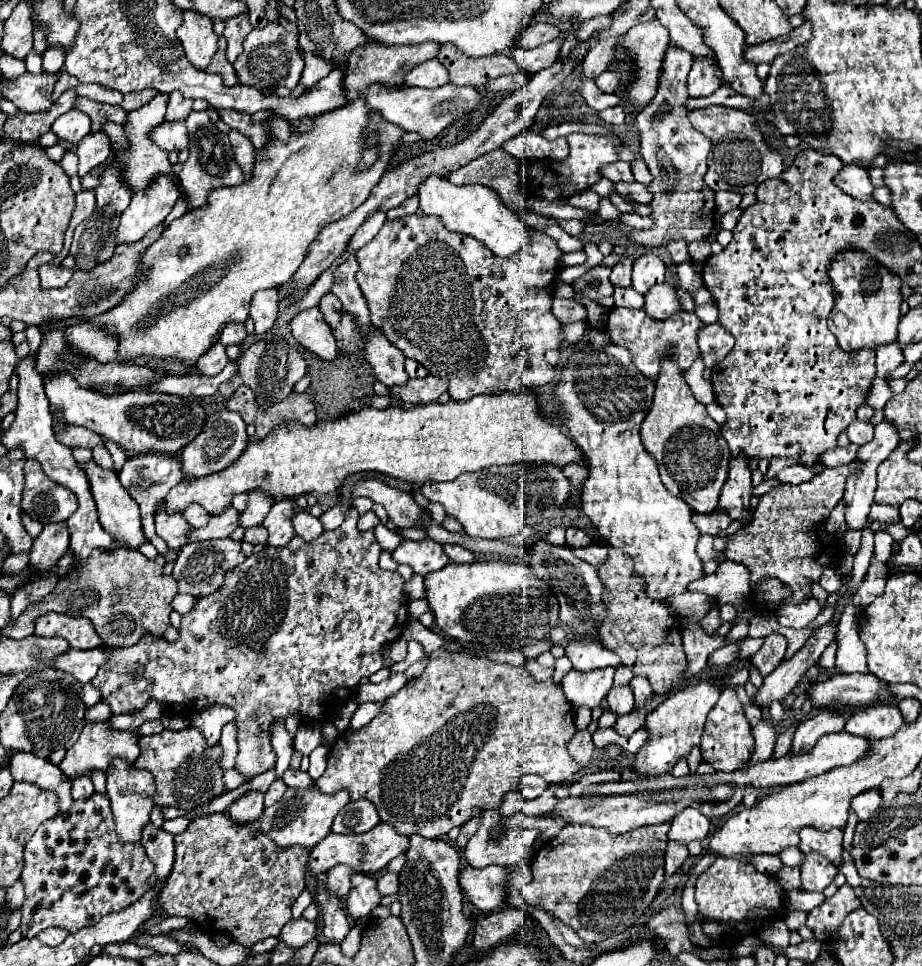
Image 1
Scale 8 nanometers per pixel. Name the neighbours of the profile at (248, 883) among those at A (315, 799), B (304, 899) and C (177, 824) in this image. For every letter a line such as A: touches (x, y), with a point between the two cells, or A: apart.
A: touches (275, 843)
B: touches (295, 901)
C: touches (185, 828)

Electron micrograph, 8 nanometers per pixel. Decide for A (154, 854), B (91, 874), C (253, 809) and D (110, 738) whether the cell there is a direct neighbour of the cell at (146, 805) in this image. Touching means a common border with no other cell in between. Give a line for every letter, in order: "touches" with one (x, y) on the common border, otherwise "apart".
A: touches (143, 830)
B: touches (114, 824)
C: apart
D: touches (121, 759)

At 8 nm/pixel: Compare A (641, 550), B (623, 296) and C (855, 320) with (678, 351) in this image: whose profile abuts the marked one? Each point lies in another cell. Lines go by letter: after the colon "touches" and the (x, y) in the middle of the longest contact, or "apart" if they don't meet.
A: touches (633, 362)
B: touches (627, 308)
C: apart

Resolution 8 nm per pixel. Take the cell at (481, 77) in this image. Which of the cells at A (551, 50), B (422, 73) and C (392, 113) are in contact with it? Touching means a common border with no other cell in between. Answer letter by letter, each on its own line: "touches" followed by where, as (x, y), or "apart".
A: touches (515, 62)
B: touches (444, 68)
C: touches (463, 85)

